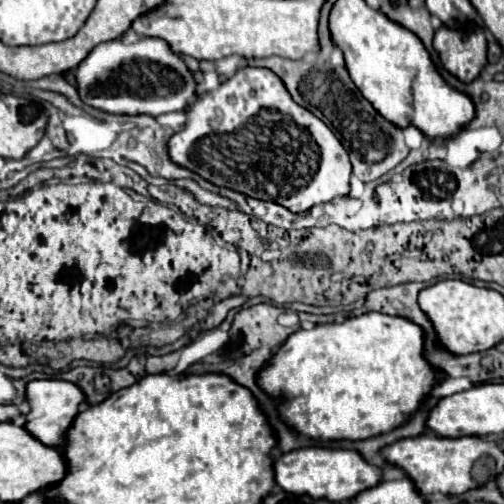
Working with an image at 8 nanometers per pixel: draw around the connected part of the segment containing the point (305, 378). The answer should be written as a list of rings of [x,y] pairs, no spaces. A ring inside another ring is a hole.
[[[363,313],[359,317],[347,317],[343,323],[325,323],[325,325],[315,325],[313,329],[307,329],[307,331],[299,329],[299,331],[291,333],[291,337],[287,337],[287,341],[273,353],[273,357],[267,361],[267,365],[263,365],[263,369],[259,369],[257,385],[269,397],[283,397],[283,403],[277,407],[279,413],[281,413],[281,419],[285,421],[285,425],[295,429],[299,435],[319,439],[319,441],[341,441],[341,439],[359,441],[359,439],[369,439],[369,437],[375,437],[375,435],[389,433],[391,429],[405,423],[407,417],[413,411],[417,411],[423,397],[427,397],[429,391],[433,389],[433,385],[441,379],[443,379],[443,373],[435,371],[423,359],[423,331],[421,331],[421,327],[417,327],[415,323],[411,323],[403,317],[387,317],[385,313]]]

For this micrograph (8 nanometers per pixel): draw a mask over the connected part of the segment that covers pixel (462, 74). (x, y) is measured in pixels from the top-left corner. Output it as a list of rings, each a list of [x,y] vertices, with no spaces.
[[[443,25],[435,33],[433,49],[439,55],[441,65],[463,83],[471,83],[479,77],[487,63],[487,41],[483,29],[453,31]]]

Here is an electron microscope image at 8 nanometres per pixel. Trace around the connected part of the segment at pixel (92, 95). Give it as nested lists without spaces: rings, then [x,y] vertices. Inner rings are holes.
[[[143,37],[141,41],[129,45],[119,39],[99,43],[73,73],[79,99],[85,105],[111,115],[157,117],[169,111],[183,111],[197,93],[197,85],[187,65],[163,39],[157,37]]]

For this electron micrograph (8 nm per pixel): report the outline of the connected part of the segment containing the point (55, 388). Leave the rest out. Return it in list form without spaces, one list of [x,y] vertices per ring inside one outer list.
[[[35,379],[29,381],[25,387],[25,401],[29,405],[29,413],[25,415],[27,423],[25,429],[43,445],[47,447],[61,447],[65,443],[65,433],[69,425],[73,423],[75,415],[79,413],[79,403],[83,403],[85,395],[83,391],[69,381],[59,381],[59,379]]]

